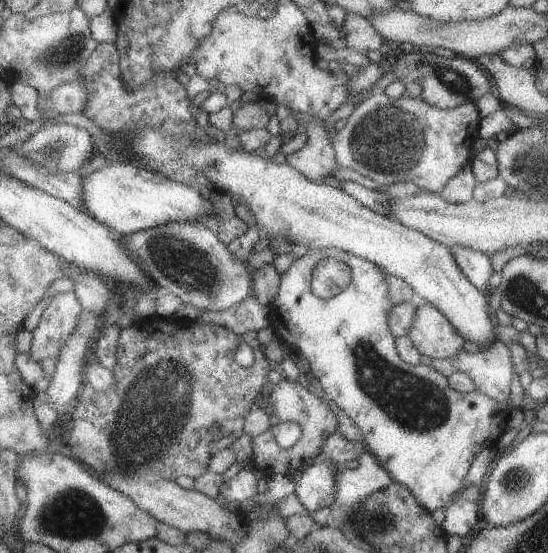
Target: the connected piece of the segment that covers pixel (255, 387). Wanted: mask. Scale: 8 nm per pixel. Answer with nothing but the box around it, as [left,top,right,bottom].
[66,315,275,481]

